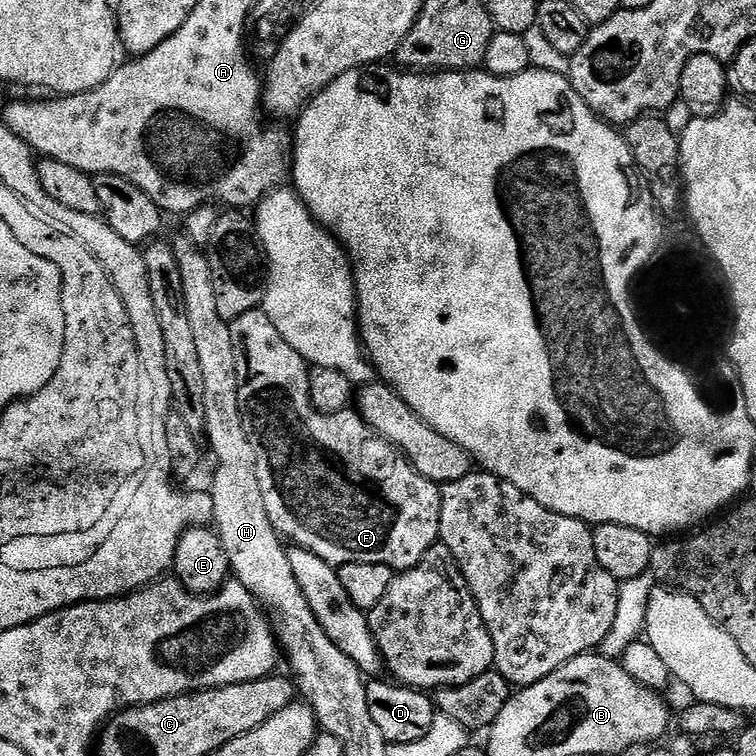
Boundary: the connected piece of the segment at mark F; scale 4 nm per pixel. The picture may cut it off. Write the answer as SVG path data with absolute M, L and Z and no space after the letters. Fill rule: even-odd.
M257 310L257 311L255 311L255 312L247 312L247 313L246 313L246 314L242 314L242 315L241 315L241 316L239 316L239 318L237 318L237 319L236 319L236 320L234 320L234 321L231 321L231 326L232 326L232 337L233 337L233 338L234 338L234 354L235 354L235 355L236 355L236 365L237 365L237 366L238 366L238 382L239 382L239 383L240 383L240 385L239 385L239 386L238 386L238 406L239 406L239 407L240 407L240 409L241 409L241 410L242 410L242 422L243 422L243 423L244 423L244 425L245 425L245 426L246 426L246 434L247 434L247 435L248 435L248 437L249 437L249 438L250 438L250 446L254 446L254 462L258 462L258 486L262 486L262 502L266 502L266 514L270 514L270 522L271 522L271 523L272 523L272 524L273 524L273 525L274 525L274 526L275 526L275 528L276 528L276 530L277 530L277 532L279 532L279 533L280 533L280 535L281 535L281 537L283 537L283 539L284 539L284 540L285 540L285 541L288 541L288 542L291 542L291 543L292 543L292 544L293 544L293 545L295 545L295 547L297 547L297 548L305 548L305 549L306 549L306 550L310 550L310 551L311 551L311 552L313 552L313 553L314 553L314 554L318 554L318 558L322 558L322 559L323 559L323 560L324 560L324 561L326 561L326 562L327 562L327 564L330 564L330 565L333 565L333 566L339 566L339 565L341 565L341 564L345 564L345 563L346 563L346 562L382 562L382 563L383 563L383 564L385 564L385 565L386 565L386 566L390 566L390 567L391 567L391 568L393 568L393 569L394 569L394 570L395 570L395 571L396 571L396 572L404 572L404 571L405 571L405 570L406 570L406 569L408 569L408 568L413 568L413 567L414 567L414 566L418 566L418 562L422 562L422 558L423 558L423 557L424 557L424 556L425 556L425 554L426 554L426 553L427 553L427 552L428 552L428 551L429 551L429 550L430 550L430 546L434 546L434 545L435 545L435 544L437 544L437 542L438 542L438 541L439 541L439 538L440 538L440 515L441 515L441 514L442 514L442 498L441 498L441 497L440 497L440 490L441 490L441 485L438 485L438 484L436 484L436 483L435 483L435 482L434 482L434 481L433 481L433 480L431 480L431 479L430 479L430 478L426 478L426 477L425 477L425 476L423 476L423 475L422 475L422 474L418 474L418 470L417 470L417 469L416 469L416 467L414 467L414 465L412 465L412 462L411 462L411 460L409 460L409 459L408 459L408 457L407 457L407 456L405 456L405 455L403 455L403 454L401 454L401 453L400 453L400 452L399 452L399 451L397 451L397 449L395 449L395 448L393 448L393 447L392 447L392 445L391 445L391 444L388 444L388 443L386 443L386 441L385 441L385 440L384 440L384 439L383 439L383 438L382 438L382 437L381 437L381 436L377 436L377 435L376 435L376 433L375 433L375 432L373 432L373 431L372 431L372 429L371 429L371 428L369 428L369 426L368 426L368 423L367 423L367 422L365 422L365 421L364 421L364 420L363 420L363 418L361 418L361 416L360 416L360 413L359 413L359 412L357 412L357 411L355 411L355 410L345 410L345 411L342 411L342 412L339 412L339 413L338 413L338 414L326 414L326 415L325 415L325 416L323 416L323 414L322 414L322 413L320 413L320 411L319 411L319 410L318 410L318 409L317 409L317 408L316 408L316 407L315 407L315 406L314 406L314 402L313 402L313 401L312 401L312 399L311 399L311 398L310 398L310 378L309 378L309 377L308 377L308 374L309 374L309 371L310 371L310 365L309 365L309 363L308 363L308 361L307 361L307 360L304 360L304 359L303 359L303 358L302 358L302 354L298 354L298 350L294 350L294 346L290 346L290 342L286 342L286 338L282 338L282 334L278 334L278 329L276 329L276 328L275 328L275 327L274 327L274 322L270 322L270 318L269 318L269 317L268 317L268 316L267 316L267 315L266 315L266 313L264 313L264 311L262 311L262 310Z

